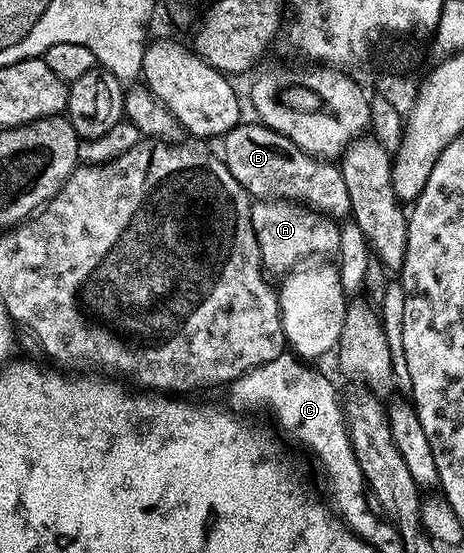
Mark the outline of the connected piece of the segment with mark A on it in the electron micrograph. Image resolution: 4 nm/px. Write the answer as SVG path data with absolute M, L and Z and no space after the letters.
M257 200L251 204L250 216L252 217L252 229L256 237L256 245L262 258L262 270L271 276L285 276L295 270L303 261L306 261L301 261L301 259L306 259L309 255L326 257L322 255L331 254L333 256L340 245L339 224L335 220L320 214L318 211L304 210L299 204L289 200Z

